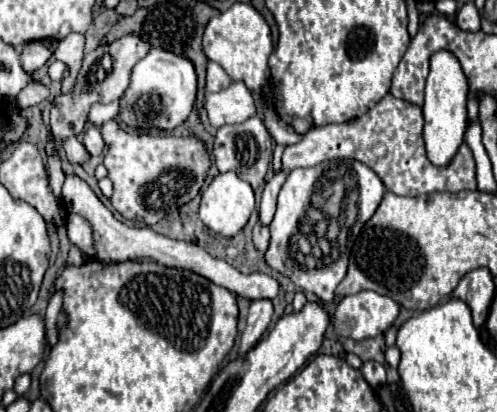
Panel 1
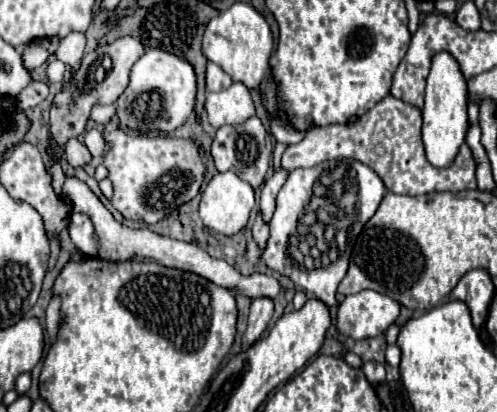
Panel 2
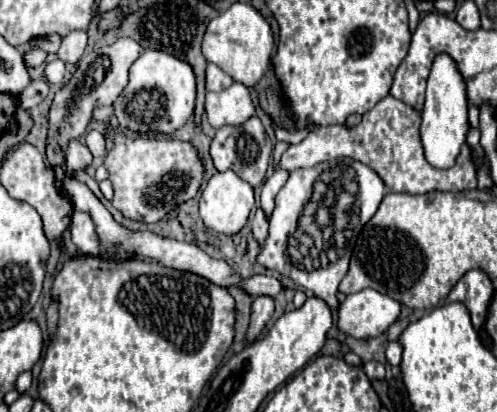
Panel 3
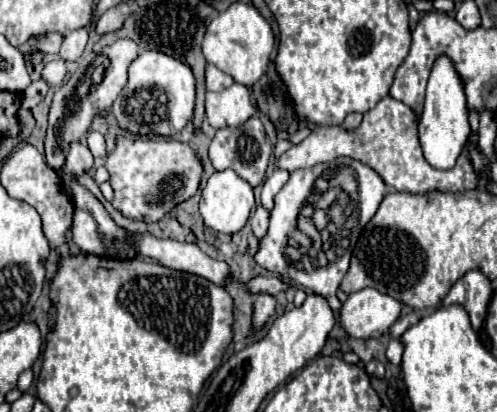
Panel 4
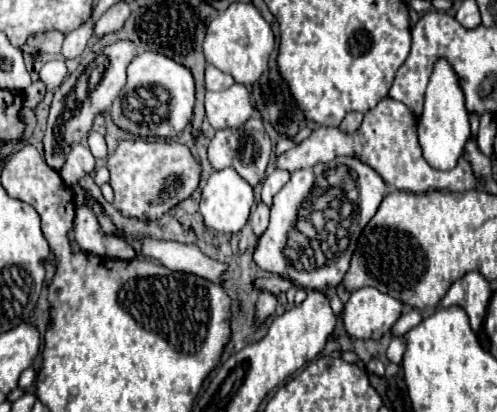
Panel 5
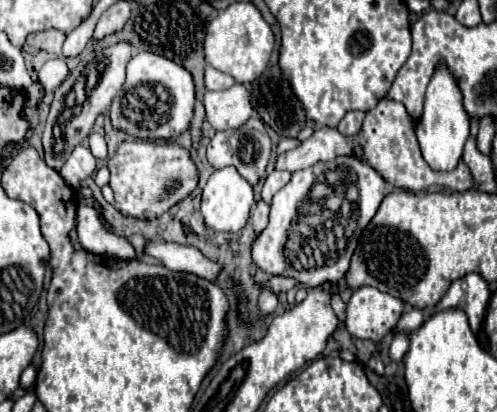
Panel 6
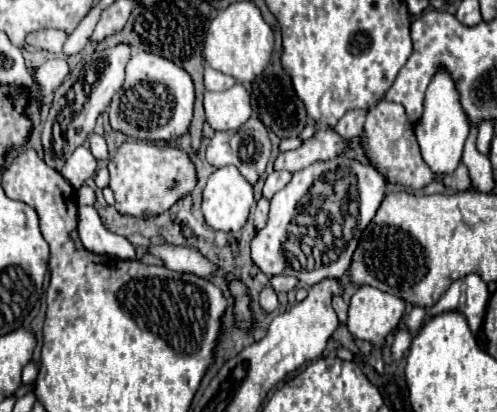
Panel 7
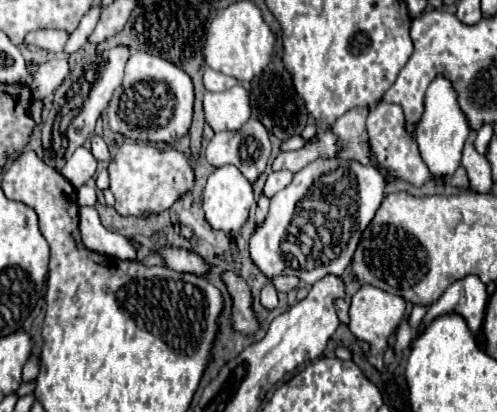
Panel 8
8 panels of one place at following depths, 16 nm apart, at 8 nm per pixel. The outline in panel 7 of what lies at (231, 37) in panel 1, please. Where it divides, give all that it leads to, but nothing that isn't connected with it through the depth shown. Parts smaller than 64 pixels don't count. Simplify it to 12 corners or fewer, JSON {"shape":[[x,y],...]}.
{"shape":[[254,2],[210,22],[206,62],[252,82],[270,62],[274,34]]}

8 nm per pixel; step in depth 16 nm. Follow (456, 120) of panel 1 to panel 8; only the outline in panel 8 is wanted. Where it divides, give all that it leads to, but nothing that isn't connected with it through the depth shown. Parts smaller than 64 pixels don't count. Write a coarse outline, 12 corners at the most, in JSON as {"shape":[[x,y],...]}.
{"shape":[[438,74],[416,126],[436,178],[460,166],[470,124],[452,82]]}

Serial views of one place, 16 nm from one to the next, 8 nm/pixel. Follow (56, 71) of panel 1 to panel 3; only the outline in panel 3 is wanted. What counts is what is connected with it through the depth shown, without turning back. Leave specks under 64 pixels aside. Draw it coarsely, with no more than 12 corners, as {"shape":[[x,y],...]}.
{"shape":[[62,60],[46,64],[46,80],[50,84],[62,84],[66,64]]}

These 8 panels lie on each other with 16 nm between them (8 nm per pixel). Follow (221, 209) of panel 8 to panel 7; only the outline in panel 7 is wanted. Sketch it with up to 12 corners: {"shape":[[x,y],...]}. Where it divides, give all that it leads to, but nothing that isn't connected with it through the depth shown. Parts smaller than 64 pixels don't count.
{"shape":[[236,168],[210,174],[202,212],[210,228],[238,232],[254,204]]}

